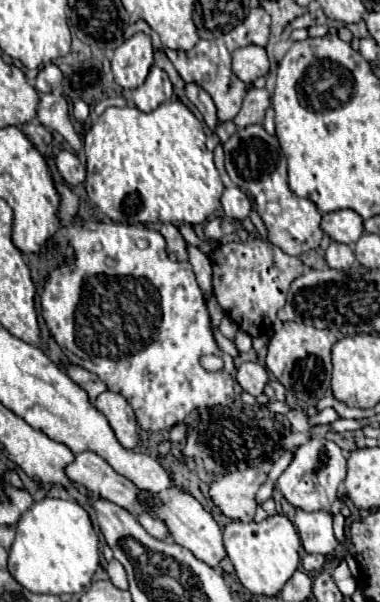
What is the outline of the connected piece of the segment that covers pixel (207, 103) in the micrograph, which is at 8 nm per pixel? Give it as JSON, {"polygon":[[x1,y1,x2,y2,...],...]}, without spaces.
{"polygon":[[189,83,189,85,185,85,185,95,187,95,187,99,199,109,199,113,203,115,207,127,215,131,219,119,217,119,215,103,213,103,213,99,207,95,207,91,203,91,203,89,201,89,199,85,195,85,195,83]]}

